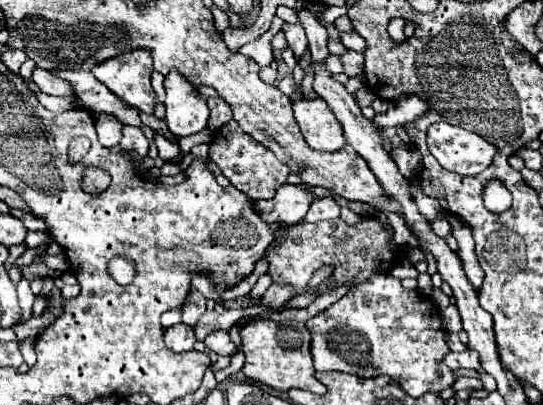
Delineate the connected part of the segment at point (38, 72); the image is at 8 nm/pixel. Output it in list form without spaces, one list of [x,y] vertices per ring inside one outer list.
[[[34,68],[34,70],[32,70],[32,80],[38,84],[38,88],[40,88],[44,94],[60,97],[76,97],[68,82],[58,82],[58,78],[54,78],[54,74],[50,74],[48,70]]]

